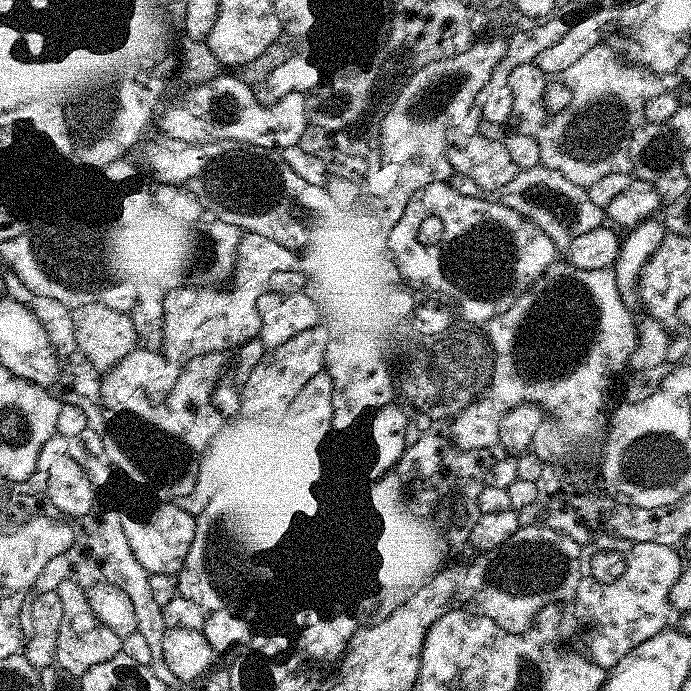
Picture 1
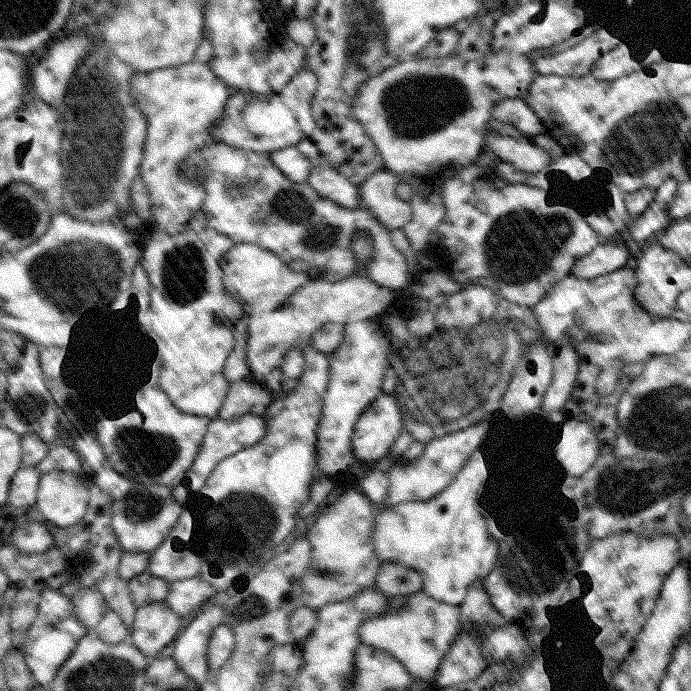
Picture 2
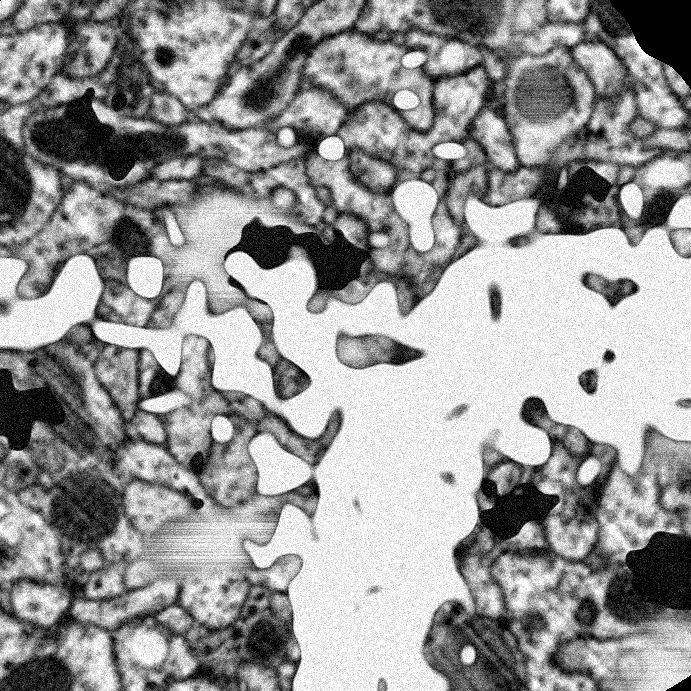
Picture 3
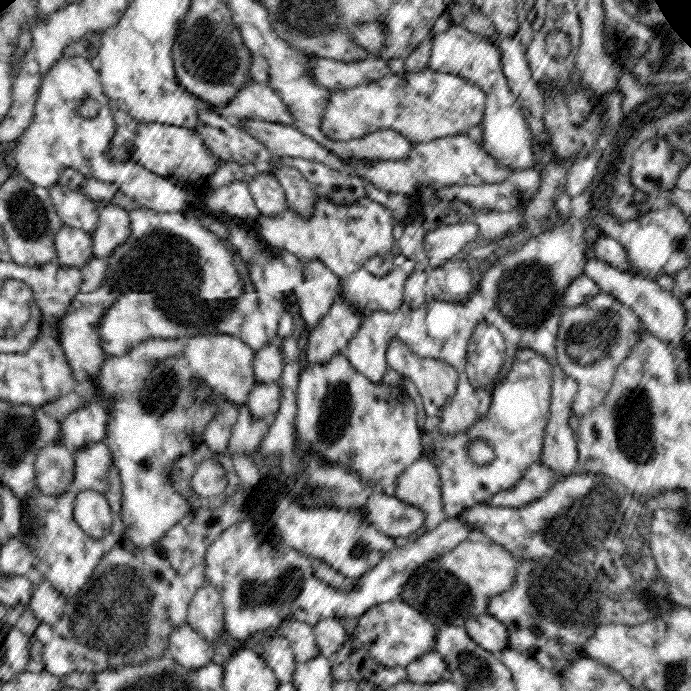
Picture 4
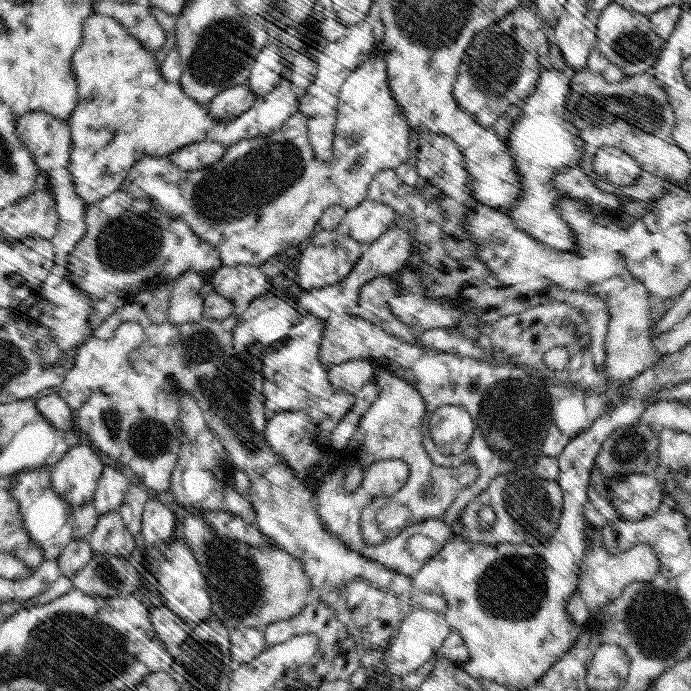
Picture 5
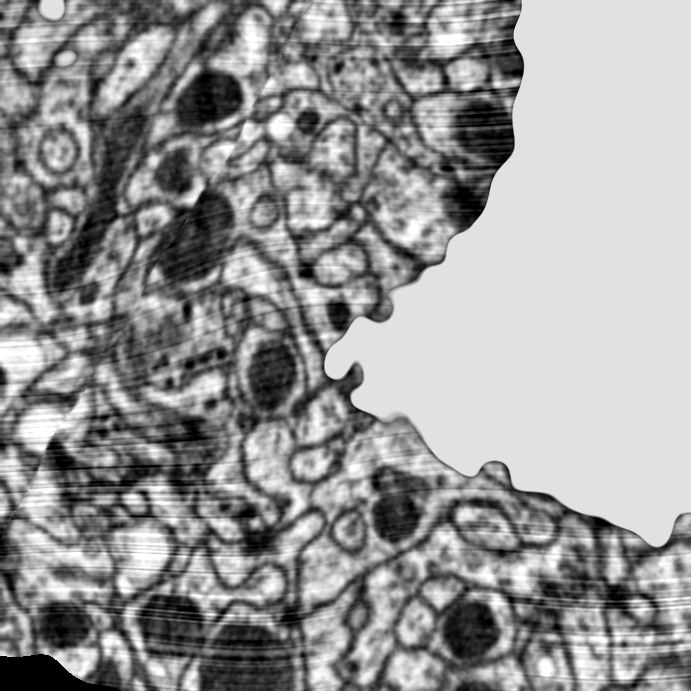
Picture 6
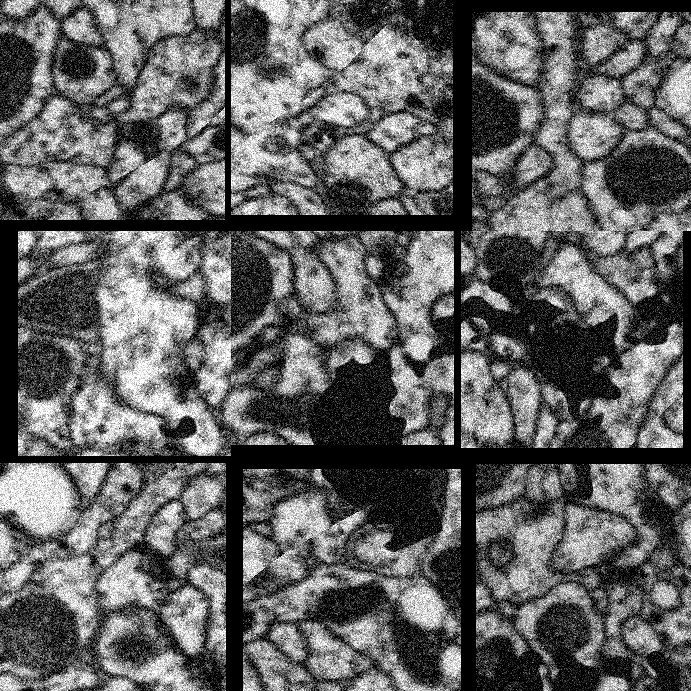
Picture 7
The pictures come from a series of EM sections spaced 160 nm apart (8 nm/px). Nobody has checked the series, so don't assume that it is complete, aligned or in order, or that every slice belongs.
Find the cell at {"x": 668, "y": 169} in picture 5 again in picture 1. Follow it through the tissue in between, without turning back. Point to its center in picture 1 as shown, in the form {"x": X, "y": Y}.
{"x": 606, "y": 100}

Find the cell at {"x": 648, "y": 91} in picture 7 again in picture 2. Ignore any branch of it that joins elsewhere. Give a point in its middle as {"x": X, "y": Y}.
{"x": 144, "y": 589}

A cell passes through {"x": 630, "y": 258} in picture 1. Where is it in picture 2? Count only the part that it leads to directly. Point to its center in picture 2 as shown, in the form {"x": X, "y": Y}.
{"x": 687, "y": 243}

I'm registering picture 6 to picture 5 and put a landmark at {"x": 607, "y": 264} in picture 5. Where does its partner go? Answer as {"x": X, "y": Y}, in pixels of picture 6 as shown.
{"x": 137, "y": 424}

